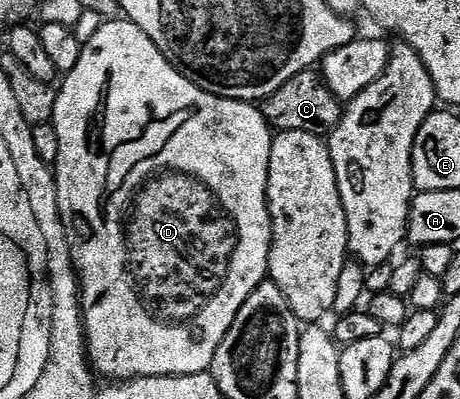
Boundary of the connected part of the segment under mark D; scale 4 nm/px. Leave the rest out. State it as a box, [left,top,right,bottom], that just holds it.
[52,20,274,380]

